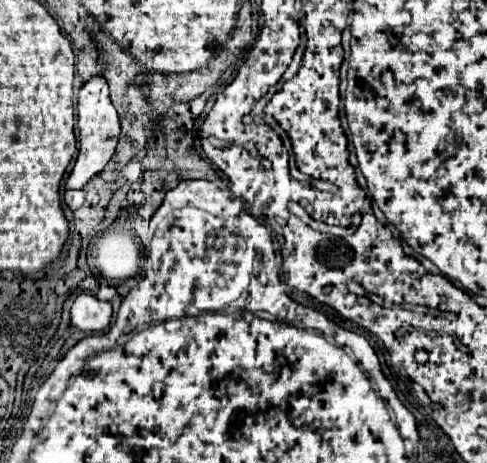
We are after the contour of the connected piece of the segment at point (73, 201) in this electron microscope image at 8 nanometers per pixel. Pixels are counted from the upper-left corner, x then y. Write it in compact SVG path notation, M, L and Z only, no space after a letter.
M66 190L64 202L66 202L72 210L80 208L80 206L84 204L84 190Z

